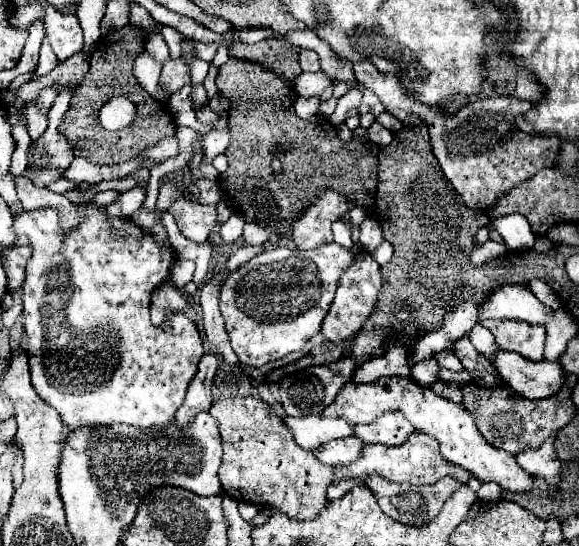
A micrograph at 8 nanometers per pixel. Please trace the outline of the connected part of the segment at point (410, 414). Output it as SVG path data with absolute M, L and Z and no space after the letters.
M379 377L373 383L349 381L343 387L343 391L339 391L339 397L335 397L335 401L323 411L323 415L343 417L353 425L359 425L359 423L373 423L379 415L387 411L401 411L417 431L423 431L425 435L439 441L441 455L447 461L471 471L479 481L495 481L503 489L515 493L531 489L533 477L515 463L515 457L511 453L489 445L475 427L471 415L461 405L435 395L429 387L417 385L411 377Z

